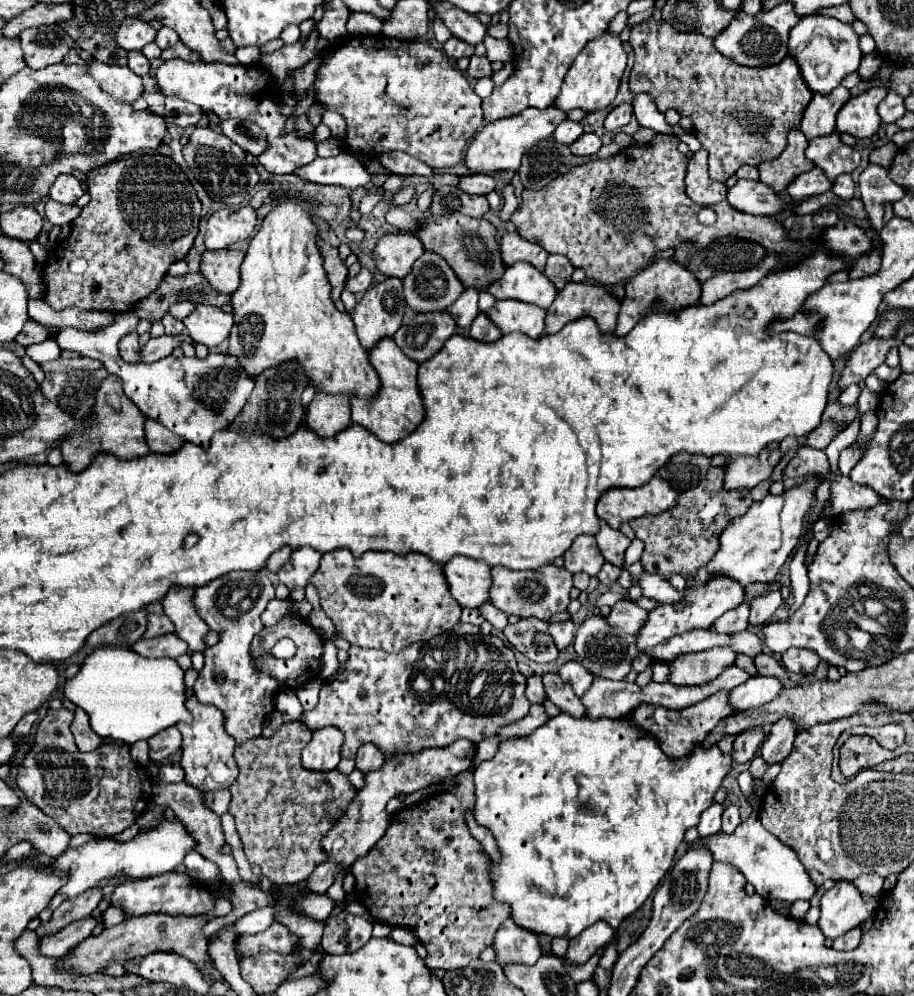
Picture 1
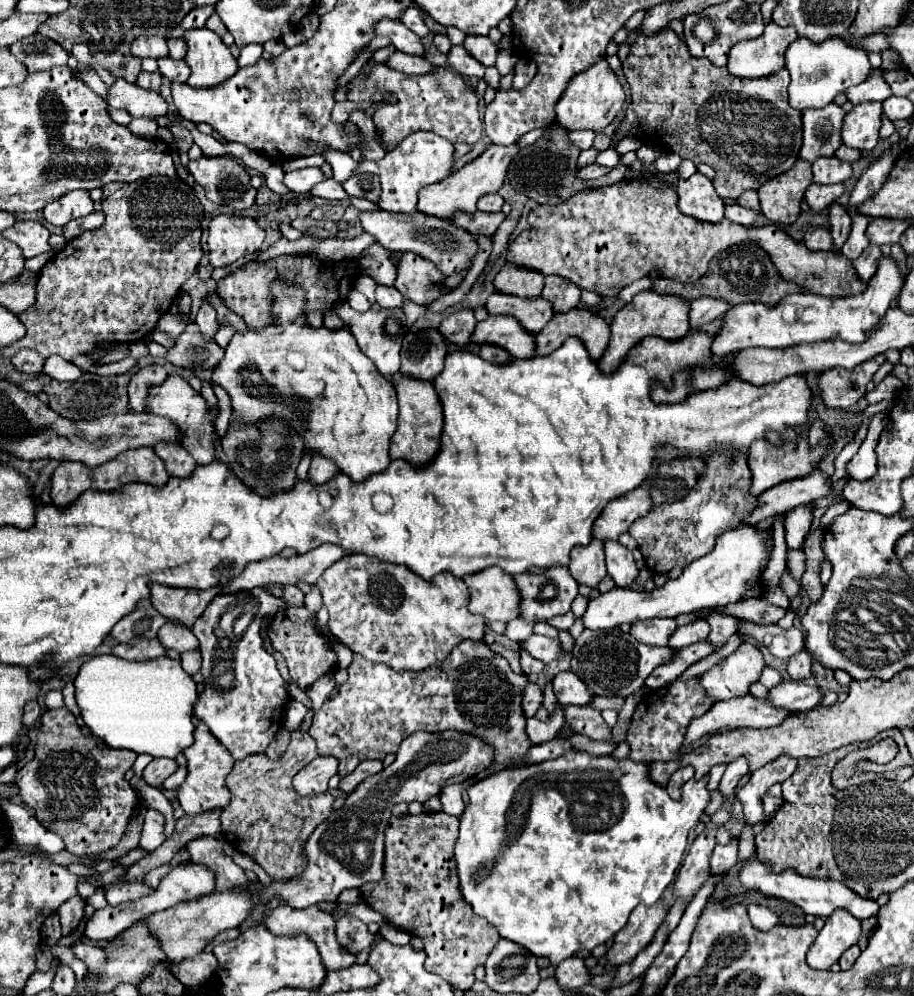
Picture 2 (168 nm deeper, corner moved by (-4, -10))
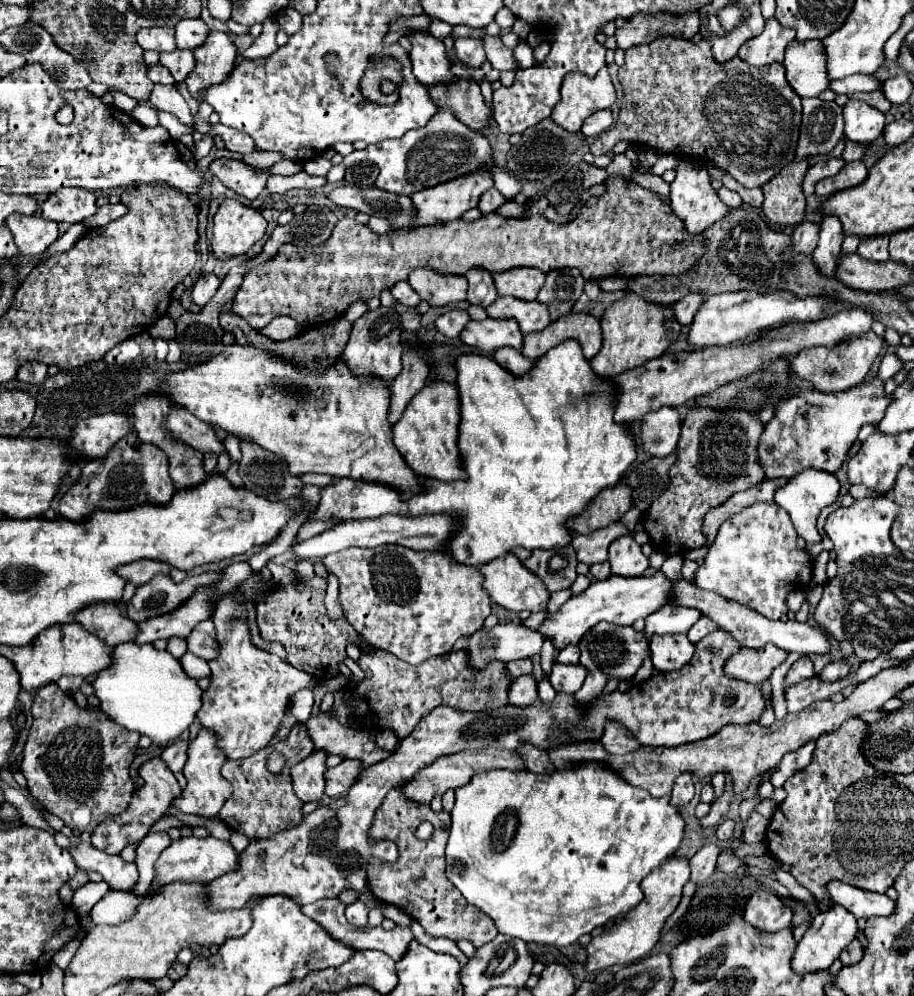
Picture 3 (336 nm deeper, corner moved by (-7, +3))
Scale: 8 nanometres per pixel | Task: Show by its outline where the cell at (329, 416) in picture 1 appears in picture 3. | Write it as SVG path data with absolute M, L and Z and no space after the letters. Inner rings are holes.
M306 473L306 475L302 475L302 481L316 485L316 487L326 487L332 483L332 477L330 475L318 475L318 473Z

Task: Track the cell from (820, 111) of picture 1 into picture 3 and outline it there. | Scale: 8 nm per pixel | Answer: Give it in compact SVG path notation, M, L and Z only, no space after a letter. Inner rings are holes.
M818 97L802 99L804 115L796 159L812 155L828 155L844 137L842 107L836 101L822 101Z

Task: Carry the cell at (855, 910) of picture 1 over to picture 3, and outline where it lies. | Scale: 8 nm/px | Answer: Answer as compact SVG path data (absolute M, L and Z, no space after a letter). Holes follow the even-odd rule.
M832 905L830 909L818 913L810 925L810 929L804 933L804 937L798 941L796 953L792 957L792 969L796 973L810 973L810 971L820 971L820 969L828 969L834 959L838 959L840 951L856 937L858 933L858 925L856 925L856 917L840 907L840 905Z

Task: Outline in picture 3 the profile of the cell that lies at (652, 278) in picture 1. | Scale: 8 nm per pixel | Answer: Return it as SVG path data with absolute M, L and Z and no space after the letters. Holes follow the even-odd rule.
M626 293L622 299L614 301L602 317L604 343L598 355L590 361L590 367L600 377L616 377L666 353L666 349L678 339L680 331L682 325L676 321L672 305L650 303L642 297L634 297L634 293Z

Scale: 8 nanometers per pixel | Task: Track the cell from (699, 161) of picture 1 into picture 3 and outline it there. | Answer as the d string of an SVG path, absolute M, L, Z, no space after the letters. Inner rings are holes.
M680 163L676 167L676 179L670 183L670 201L672 201L672 211L682 221L686 221L686 229L692 235L700 235L716 221L722 221L722 217L726 217L726 213L730 211L726 205L722 205L718 193L712 189L706 167L694 167L688 163Z

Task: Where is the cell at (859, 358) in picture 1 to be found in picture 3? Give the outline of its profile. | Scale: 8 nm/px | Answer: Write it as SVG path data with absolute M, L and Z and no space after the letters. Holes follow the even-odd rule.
M870 331L866 333L866 337L854 337L854 341L846 341L846 345L838 345L838 349L826 349L826 347L806 349L792 359L790 367L800 379L810 381L814 389L822 393L838 393L838 391L846 391L860 385L870 373L874 359L882 351L884 351L884 341Z

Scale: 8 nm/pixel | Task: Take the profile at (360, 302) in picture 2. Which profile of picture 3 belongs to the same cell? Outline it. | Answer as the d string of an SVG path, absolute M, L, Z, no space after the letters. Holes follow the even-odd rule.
M358 299L358 301L354 301L352 305L350 305L350 309L346 309L346 313L344 313L344 317L348 319L348 321L356 321L360 315L364 315L368 311L368 305L366 305L366 301L364 299Z

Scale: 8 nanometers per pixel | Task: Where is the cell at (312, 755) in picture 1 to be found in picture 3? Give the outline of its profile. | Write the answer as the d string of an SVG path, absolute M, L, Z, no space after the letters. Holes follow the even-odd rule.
M316 749L310 757L300 761L298 765L292 767L292 783L294 783L294 793L298 799L306 801L318 801L324 795L324 771L326 771L326 759L328 753L324 749Z

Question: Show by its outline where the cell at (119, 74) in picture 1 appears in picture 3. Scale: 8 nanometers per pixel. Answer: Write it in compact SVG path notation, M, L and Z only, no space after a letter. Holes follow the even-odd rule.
M156 83L152 93L150 93L150 105L154 109L162 109L162 111L176 115L188 127L192 127L192 123L194 123L194 117L190 115L190 109L188 109L184 97L176 91L174 85Z

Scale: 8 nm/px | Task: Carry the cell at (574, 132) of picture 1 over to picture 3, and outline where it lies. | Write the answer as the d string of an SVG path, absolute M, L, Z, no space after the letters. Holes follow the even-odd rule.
M610 109L598 111L598 113L590 115L590 117L584 121L582 133L584 133L586 137L596 137L596 135L600 135L602 131L606 131L610 125L612 125L612 113L610 113Z

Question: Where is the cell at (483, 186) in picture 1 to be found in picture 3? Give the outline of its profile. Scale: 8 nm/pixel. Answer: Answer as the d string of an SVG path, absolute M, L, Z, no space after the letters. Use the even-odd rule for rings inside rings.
M492 187L492 189L488 189L488 191L480 197L478 209L480 209L482 213L494 213L504 201L506 201L506 197L502 197L502 193Z

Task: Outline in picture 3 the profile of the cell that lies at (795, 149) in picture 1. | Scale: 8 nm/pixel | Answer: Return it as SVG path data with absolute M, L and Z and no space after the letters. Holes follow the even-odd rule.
M806 159L786 165L770 183L762 187L764 205L762 211L768 221L776 225L796 225L804 219L806 197L802 193L802 181L808 171Z

